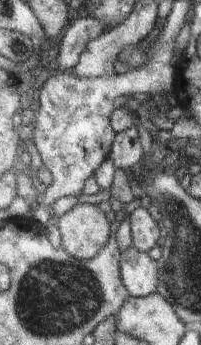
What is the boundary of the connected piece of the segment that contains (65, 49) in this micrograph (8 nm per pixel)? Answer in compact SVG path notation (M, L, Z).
M91 17L75 19L70 29L63 35L63 39L59 41L59 61L52 63L51 67L61 67L63 71L67 67L74 68L78 64L80 54L86 50L86 45L109 27Z

